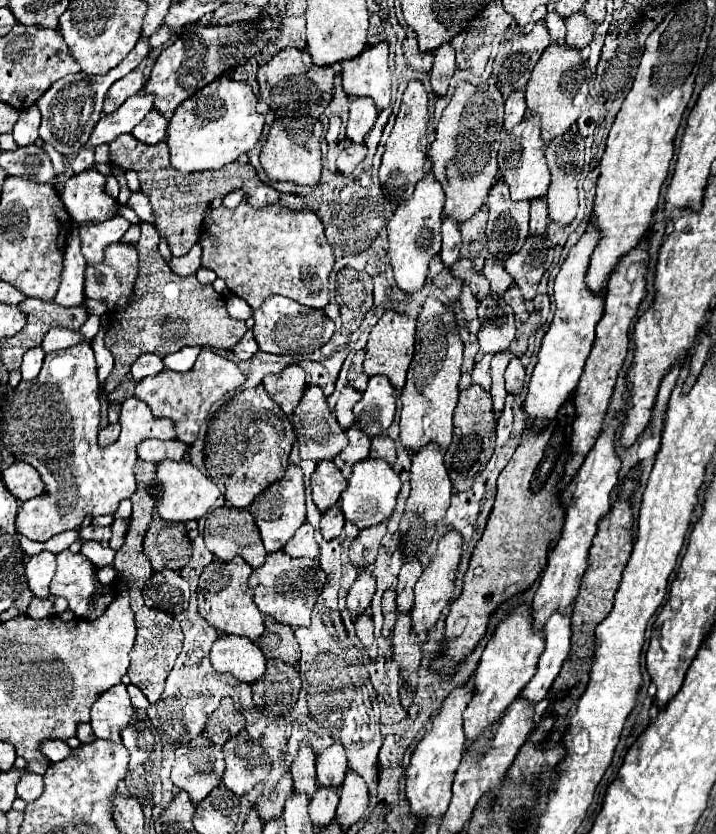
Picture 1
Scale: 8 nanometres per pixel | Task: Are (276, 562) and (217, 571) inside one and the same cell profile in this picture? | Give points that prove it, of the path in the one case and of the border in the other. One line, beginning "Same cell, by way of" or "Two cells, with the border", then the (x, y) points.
Two cells, with the border (254, 570), (249, 577), (248, 584), (250, 590), (254, 591), (252, 596), (253, 603), (255, 603), (261, 613), (264, 613), (264, 616)

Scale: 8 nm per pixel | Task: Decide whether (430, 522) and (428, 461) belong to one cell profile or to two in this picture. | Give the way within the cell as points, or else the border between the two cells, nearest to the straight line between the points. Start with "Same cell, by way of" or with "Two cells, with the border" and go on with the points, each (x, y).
Same cell, by way of (440, 490)

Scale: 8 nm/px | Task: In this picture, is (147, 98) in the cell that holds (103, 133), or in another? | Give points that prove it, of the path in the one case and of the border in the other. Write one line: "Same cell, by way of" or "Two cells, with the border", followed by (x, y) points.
Same cell, by way of (125, 122), (134, 104)

